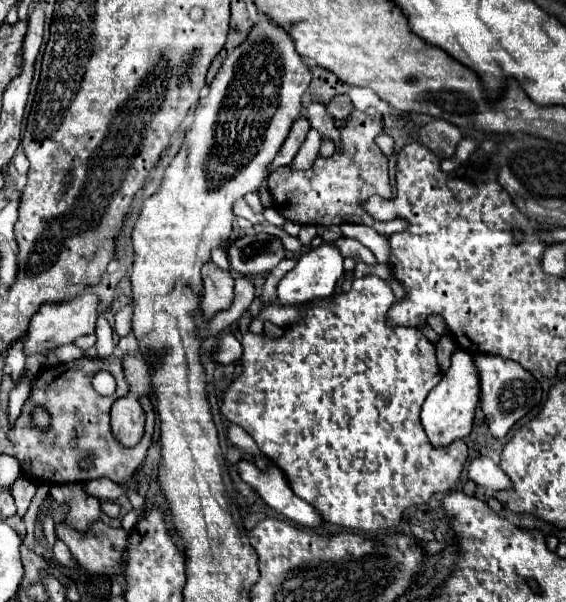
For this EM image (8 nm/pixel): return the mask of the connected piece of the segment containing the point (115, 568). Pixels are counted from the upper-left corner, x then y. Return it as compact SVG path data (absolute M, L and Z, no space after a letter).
M64 522L56 526L56 534L60 540L66 542L66 546L70 548L72 556L76 558L78 566L90 574L100 574L106 578L116 578L124 566L124 552L128 546L128 534L122 528L112 528L104 522L96 522L88 532L78 532L78 530L70 530Z

